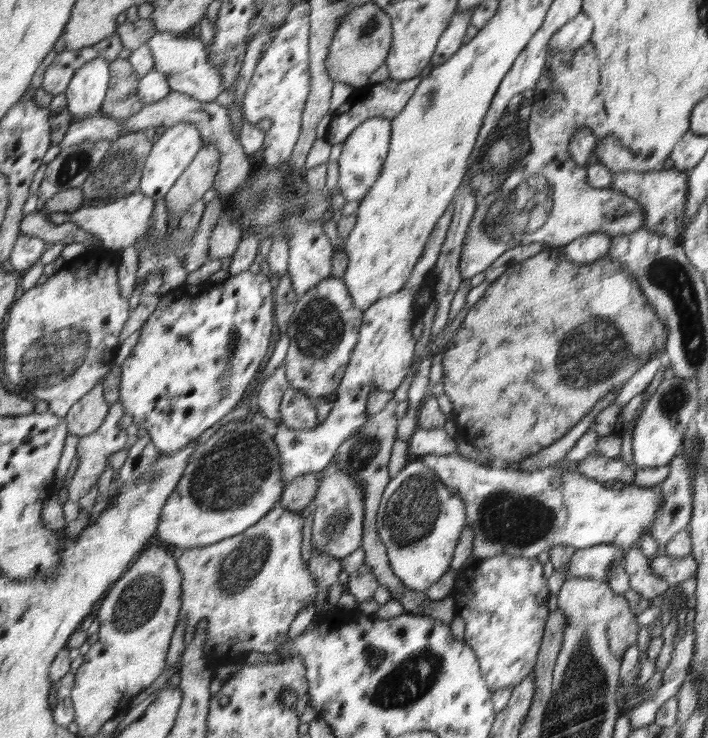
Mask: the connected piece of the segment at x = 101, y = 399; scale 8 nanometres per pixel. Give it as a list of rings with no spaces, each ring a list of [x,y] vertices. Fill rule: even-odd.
[[[105,382],[91,390],[80,402],[77,402],[68,414],[68,432],[79,438],[92,435],[102,428],[111,411],[111,404],[106,400]]]

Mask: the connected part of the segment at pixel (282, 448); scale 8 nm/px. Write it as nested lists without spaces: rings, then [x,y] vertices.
[[[434,270],[425,276],[425,280],[412,290],[402,288],[396,294],[384,297],[380,301],[374,301],[370,309],[363,311],[363,324],[361,325],[359,342],[355,346],[355,350],[351,356],[351,362],[347,366],[347,372],[337,389],[336,394],[332,397],[332,410],[324,422],[311,430],[288,429],[286,426],[278,426],[278,433],[274,436],[276,444],[279,447],[280,456],[282,456],[283,466],[283,483],[288,485],[290,481],[294,481],[296,477],[308,473],[316,473],[326,470],[331,460],[344,440],[348,440],[364,422],[368,419],[366,399],[370,392],[371,386],[378,388],[384,392],[393,392],[402,384],[402,380],[408,374],[408,368],[413,366],[414,360],[414,338],[410,334],[412,322],[414,318],[420,318],[420,308],[415,307],[415,298],[418,297],[417,292],[426,284],[434,286],[436,282]]]

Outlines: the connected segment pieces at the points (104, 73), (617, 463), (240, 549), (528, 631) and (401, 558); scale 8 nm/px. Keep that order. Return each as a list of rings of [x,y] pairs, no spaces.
[[[96,57],[83,66],[72,79],[66,94],[75,121],[88,120],[102,114],[108,92],[111,90],[111,64],[107,58]]]
[[[594,452],[578,463],[577,471],[587,478],[596,479],[601,483],[609,480],[621,480],[632,484],[635,480],[636,468],[634,465],[628,466],[626,462],[618,457],[610,458]]]
[[[276,506],[266,517],[235,537],[184,551],[178,560],[184,574],[184,606],[179,624],[187,624],[186,644],[196,640],[202,620],[207,620],[205,655],[210,662],[215,662],[220,656],[230,656],[232,648],[236,649],[234,662],[238,656],[245,662],[245,657],[252,651],[268,654],[286,642],[290,623],[308,602],[314,600],[317,591],[315,580],[307,566],[302,564],[300,555],[303,521],[300,513]]]
[[[499,554],[490,560],[479,561],[468,568],[466,571],[466,583],[464,587],[461,587],[464,591],[464,606],[462,608],[457,608],[456,616],[462,617],[465,622],[465,633],[463,636],[464,642],[467,643],[469,647],[478,655],[480,670],[483,671],[484,678],[487,679],[488,686],[492,692],[500,690],[500,688],[512,688],[514,689],[517,684],[521,684],[532,672],[534,664],[536,662],[536,654],[538,654],[538,648],[540,648],[540,642],[542,640],[542,632],[544,630],[544,622],[548,618],[548,582],[542,574],[542,564],[537,560],[537,558],[512,558],[512,555]]]
[[[411,457],[408,465],[386,486],[379,506],[377,531],[382,544],[386,547],[393,574],[400,578],[406,588],[425,592],[436,581],[442,580],[444,574],[450,570],[459,537],[466,528],[464,502],[458,495],[452,496],[450,492],[444,492],[444,486],[438,480],[438,476],[426,467],[419,457]]]

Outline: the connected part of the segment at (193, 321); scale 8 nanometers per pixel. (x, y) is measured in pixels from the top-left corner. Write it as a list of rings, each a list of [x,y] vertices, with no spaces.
[[[261,270],[257,274],[251,271],[244,271],[236,276],[232,275],[224,284],[208,286],[206,291],[192,291],[187,297],[176,299],[172,302],[172,296],[168,294],[160,308],[149,316],[149,319],[142,326],[142,332],[137,345],[133,348],[130,356],[123,363],[123,381],[121,386],[121,401],[125,404],[127,414],[133,417],[133,423],[139,427],[146,428],[153,439],[154,444],[160,451],[174,455],[187,448],[196,441],[202,434],[209,434],[210,428],[216,426],[222,418],[232,414],[237,408],[237,402],[249,392],[252,380],[258,379],[260,364],[266,356],[266,350],[270,346],[270,332],[274,330],[274,312],[272,312],[272,284],[264,276]]]

